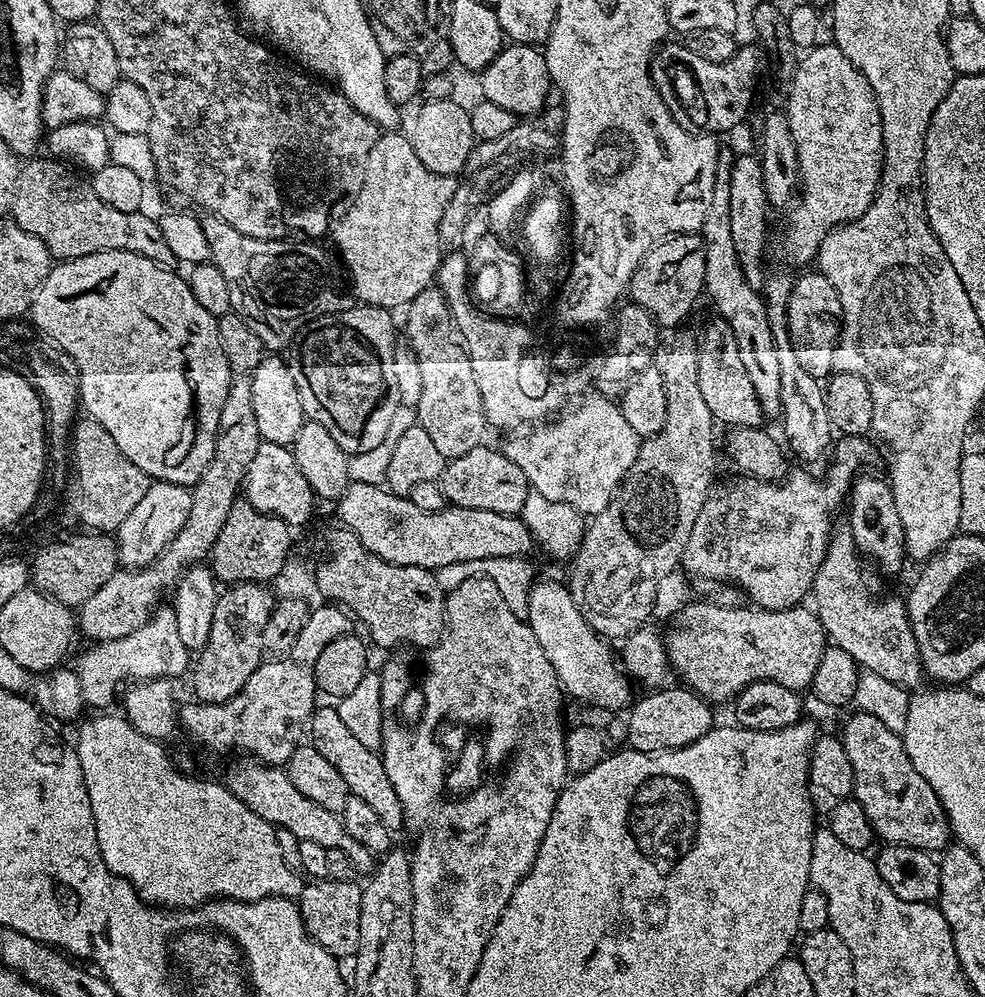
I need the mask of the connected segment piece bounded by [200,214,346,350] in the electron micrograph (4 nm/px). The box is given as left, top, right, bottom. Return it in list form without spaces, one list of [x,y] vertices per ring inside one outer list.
[[[211,214],[201,219],[200,225],[206,234],[211,263],[226,280],[231,311],[248,321],[250,330],[262,338],[265,349],[283,349],[286,338],[293,335],[294,326],[317,320],[319,316],[341,311],[345,307],[346,301],[332,285],[328,260],[316,245],[319,243],[301,242],[296,238],[250,238]]]

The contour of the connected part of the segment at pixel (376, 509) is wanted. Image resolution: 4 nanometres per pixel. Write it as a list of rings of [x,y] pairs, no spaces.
[[[349,483],[338,507],[339,523],[351,528],[367,552],[398,566],[422,566],[435,570],[450,563],[470,562],[471,559],[527,557],[528,551],[534,548],[530,530],[519,515],[451,506],[427,512],[418,510],[409,497],[396,496],[378,484]]]

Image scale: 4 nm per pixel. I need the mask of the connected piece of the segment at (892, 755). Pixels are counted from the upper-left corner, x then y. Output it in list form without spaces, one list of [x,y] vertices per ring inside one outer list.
[[[859,710],[853,713],[853,716],[845,722],[844,732],[839,733],[839,738],[846,746],[850,767],[854,770],[852,796],[862,806],[862,810],[866,810],[866,818],[870,818],[873,833],[879,839],[881,836],[884,844],[923,848],[929,854],[939,853],[949,847],[952,828],[948,825],[948,816],[944,813],[944,807],[934,786],[930,786],[930,782],[926,782],[926,778],[922,778],[922,774],[914,770],[914,762],[910,762],[906,754],[901,733],[890,730],[889,726],[874,714]]]

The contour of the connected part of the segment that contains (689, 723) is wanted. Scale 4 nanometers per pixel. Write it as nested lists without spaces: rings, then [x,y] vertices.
[[[687,686],[668,687],[657,687],[631,705],[632,713],[626,716],[626,740],[637,752],[666,752],[670,748],[690,746],[690,742],[698,742],[698,738],[714,727],[713,705],[709,701]]]

